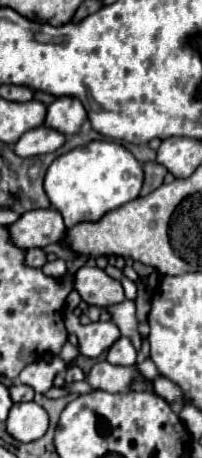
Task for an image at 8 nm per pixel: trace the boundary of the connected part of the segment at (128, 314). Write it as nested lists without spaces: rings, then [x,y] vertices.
[[[123,300],[117,306],[109,306],[107,312],[111,314],[111,320],[117,324],[123,336],[127,336],[133,346],[139,350],[141,348],[141,334],[139,334],[139,322],[135,318],[135,302],[133,300]]]

